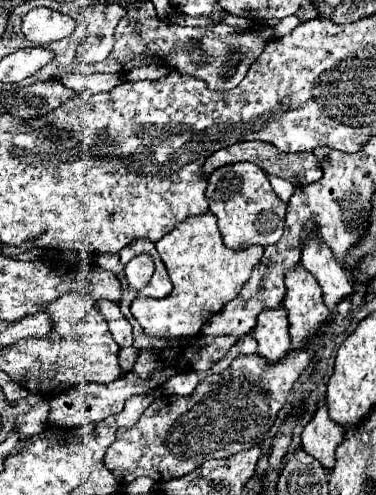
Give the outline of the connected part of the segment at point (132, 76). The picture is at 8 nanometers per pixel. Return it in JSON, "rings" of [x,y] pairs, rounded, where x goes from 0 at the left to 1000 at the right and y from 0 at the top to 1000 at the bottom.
{"rings":[[[364,133],[343,145],[343,162],[423,162],[428,154],[444,154],[449,149],[449,137],[434,137],[434,133]]]}

